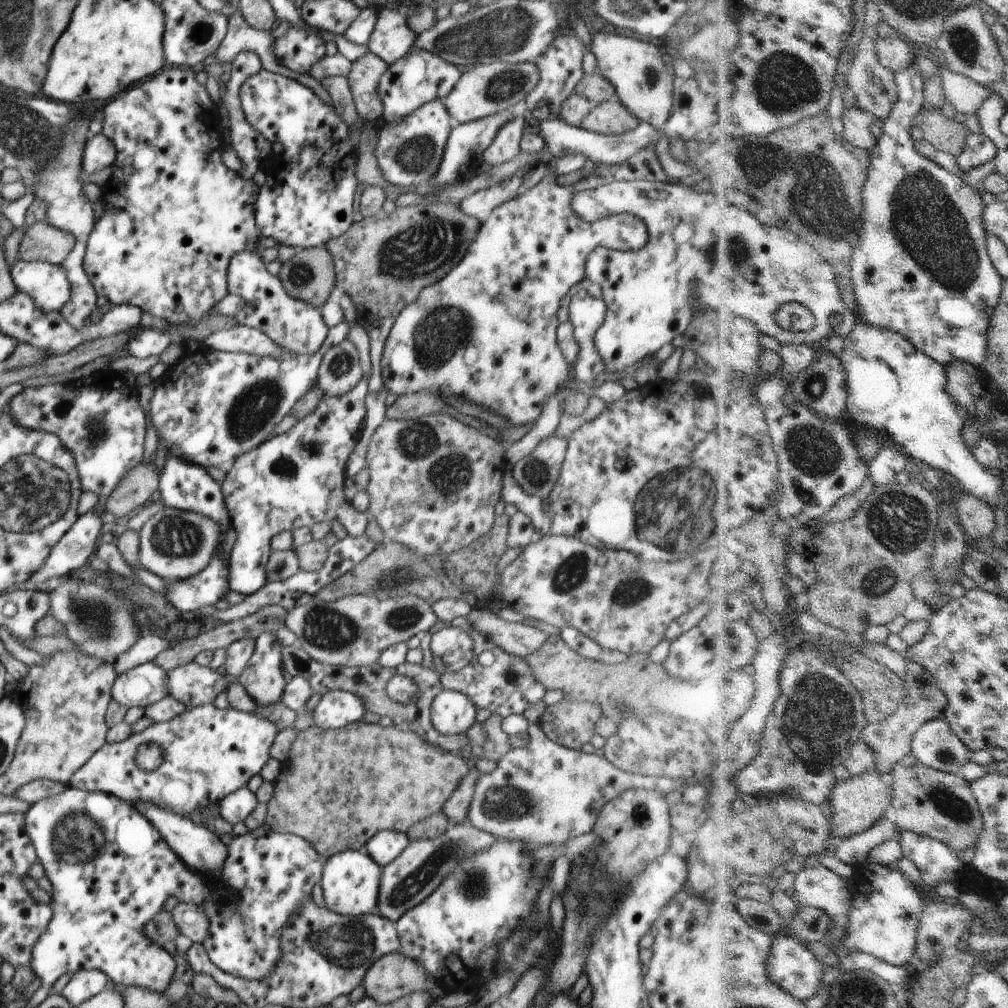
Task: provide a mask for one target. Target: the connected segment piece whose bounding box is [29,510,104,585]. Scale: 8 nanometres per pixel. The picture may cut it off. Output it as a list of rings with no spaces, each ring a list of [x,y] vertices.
[[[92,510],[82,514],[76,523],[58,540],[46,558],[44,566],[36,570],[30,581],[37,585],[51,578],[59,578],[89,563],[100,541],[104,519]]]

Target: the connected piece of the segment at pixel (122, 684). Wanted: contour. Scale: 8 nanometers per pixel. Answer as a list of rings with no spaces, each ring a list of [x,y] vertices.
[[[153,661],[117,674],[111,689],[112,700],[128,709],[145,708],[168,695],[166,672]]]

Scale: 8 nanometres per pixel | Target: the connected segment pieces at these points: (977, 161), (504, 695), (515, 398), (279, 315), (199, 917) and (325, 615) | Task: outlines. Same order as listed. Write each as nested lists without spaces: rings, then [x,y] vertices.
[[[972,133],[969,136],[964,154],[959,156],[962,174],[970,174],[974,168],[980,168],[992,162],[998,156],[998,146],[984,133]]]
[[[457,617],[448,626],[459,626],[473,640],[473,656],[470,663],[455,673],[444,673],[439,679],[443,689],[464,693],[477,709],[490,710],[491,714],[501,717],[523,715],[533,704],[540,702],[546,694],[546,689],[538,682],[526,659],[509,655],[495,645],[483,634],[476,631],[466,617]]]
[[[547,169],[545,177],[537,185],[528,190],[523,189],[518,196],[496,207],[484,220],[477,232],[477,237],[463,259],[440,282],[424,288],[424,292],[420,291],[420,296],[417,296],[413,303],[406,305],[400,311],[388,334],[381,357],[381,376],[384,386],[390,393],[398,394],[398,396],[422,391],[430,391],[434,394],[441,392],[442,394],[452,394],[452,396],[462,394],[462,398],[466,402],[472,402],[472,404],[482,406],[486,410],[492,410],[502,418],[508,416],[508,422],[512,426],[520,426],[520,424],[524,426],[524,424],[534,422],[540,416],[550,397],[556,395],[562,398],[566,394],[566,389],[561,389],[560,386],[573,375],[556,339],[556,328],[560,323],[556,317],[556,312],[560,310],[562,296],[568,293],[572,286],[585,282],[585,262],[587,256],[597,246],[618,249],[619,251],[639,251],[647,243],[649,236],[644,222],[630,213],[620,213],[593,222],[582,220],[573,211],[571,205],[574,190],[571,187],[558,184],[558,176],[556,171],[548,171]]]
[[[245,250],[234,254],[228,264],[226,284],[228,293],[240,295],[245,300],[244,308],[234,316],[239,325],[261,330],[278,346],[296,355],[311,355],[324,344],[329,328],[321,311],[310,303],[292,298],[278,276],[266,271],[260,255]]]
[[[188,899],[180,903],[171,912],[179,933],[190,938],[192,943],[203,944],[207,938],[209,921],[198,904]]]
[[[364,594],[364,595],[348,595],[344,598],[335,601],[323,601],[317,596],[312,597],[306,604],[294,607],[288,612],[284,620],[284,626],[288,627],[297,636],[298,646],[302,647],[304,652],[307,652],[315,661],[324,663],[326,665],[334,665],[335,667],[366,667],[372,663],[378,662],[381,652],[384,652],[389,646],[406,643],[406,641],[415,634],[425,633],[435,622],[437,616],[432,611],[430,602],[426,602],[423,598],[412,596],[411,594],[405,594],[403,597],[386,597],[380,599],[376,595]]]

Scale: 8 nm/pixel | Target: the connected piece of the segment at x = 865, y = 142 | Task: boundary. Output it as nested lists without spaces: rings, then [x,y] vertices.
[[[853,107],[844,110],[841,118],[846,138],[850,143],[859,149],[870,149],[878,146],[880,139],[884,136],[887,121],[876,118],[873,112],[864,107]]]

